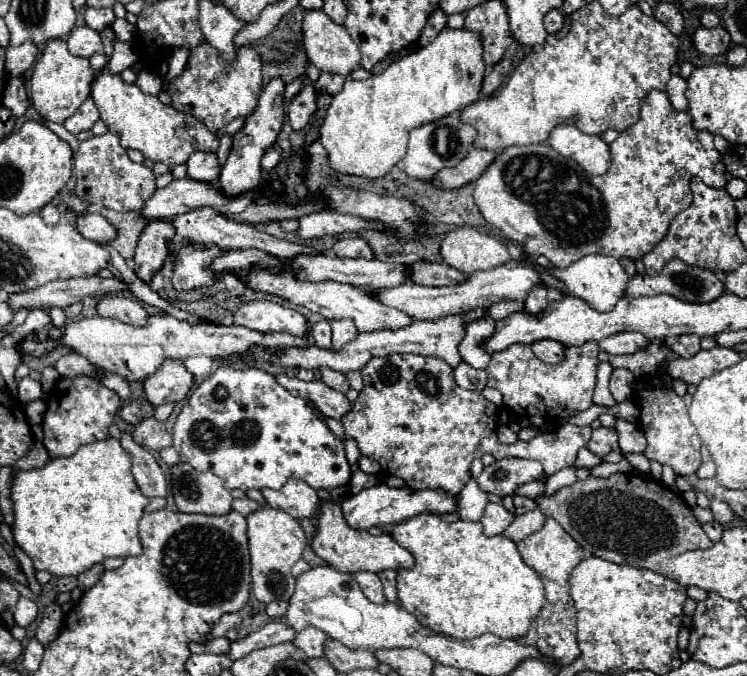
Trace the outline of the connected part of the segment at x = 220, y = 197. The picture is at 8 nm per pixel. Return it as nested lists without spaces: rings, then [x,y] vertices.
[[[181,178],[181,180],[173,180],[169,186],[165,186],[161,190],[155,190],[155,194],[139,210],[139,216],[145,222],[171,220],[171,218],[175,218],[175,214],[185,214],[187,210],[195,210],[195,206],[221,206],[227,200],[229,198],[217,186],[211,186],[205,182],[191,182],[191,178]]]

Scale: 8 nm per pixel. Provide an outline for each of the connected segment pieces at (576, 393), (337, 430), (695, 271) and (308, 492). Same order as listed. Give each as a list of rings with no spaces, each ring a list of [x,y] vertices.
[[[597,342],[565,348],[565,360],[557,366],[541,362],[527,344],[513,344],[491,354],[487,374],[489,386],[497,388],[503,394],[503,404],[519,412],[519,416],[539,414],[543,418],[571,418],[593,404],[595,368]]]
[[[317,414],[325,424],[327,424],[327,428],[339,438],[339,440],[345,440],[345,434],[343,434],[343,424],[339,422],[339,420],[333,420],[333,418],[327,418],[327,416],[323,416],[323,414]]]
[[[671,260],[667,262],[667,266],[657,274],[657,276],[649,276],[649,274],[635,274],[629,280],[627,286],[627,296],[657,296],[657,294],[671,294],[679,300],[685,302],[695,302],[695,304],[705,304],[711,302],[715,298],[719,298],[725,292],[725,284],[717,278],[717,274],[713,270],[707,268],[699,268],[699,266],[687,266],[685,262],[679,260]]]
[[[289,478],[283,488],[279,488],[279,490],[263,488],[261,494],[265,496],[265,500],[271,508],[287,510],[287,514],[291,514],[293,518],[315,518],[317,516],[319,496],[303,480]]]

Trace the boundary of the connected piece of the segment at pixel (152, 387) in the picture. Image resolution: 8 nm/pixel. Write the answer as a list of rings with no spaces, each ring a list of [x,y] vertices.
[[[167,360],[163,366],[143,380],[143,392],[151,406],[165,402],[179,402],[193,386],[193,376],[179,360]]]

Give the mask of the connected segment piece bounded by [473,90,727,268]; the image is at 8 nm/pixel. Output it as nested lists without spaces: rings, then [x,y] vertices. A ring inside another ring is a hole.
[[[651,90],[643,100],[641,118],[609,144],[615,152],[611,168],[603,176],[589,176],[577,162],[563,158],[547,144],[511,146],[475,180],[475,204],[483,218],[497,226],[507,238],[519,242],[529,258],[547,256],[555,268],[567,268],[587,254],[607,254],[613,258],[639,260],[651,246],[661,242],[671,220],[691,204],[691,178],[701,178],[709,186],[725,188],[727,176],[721,154],[713,146],[713,134],[695,130],[689,112],[675,112],[665,92]]]

